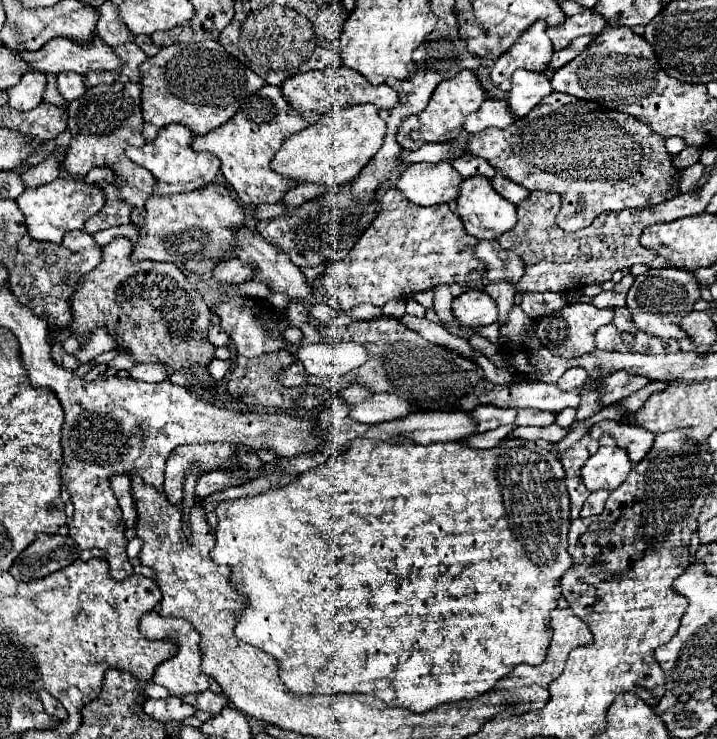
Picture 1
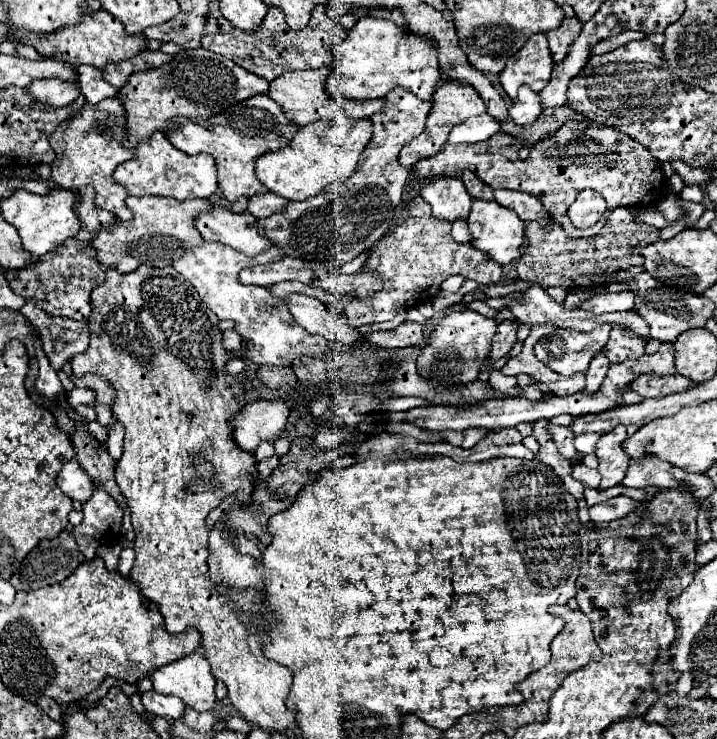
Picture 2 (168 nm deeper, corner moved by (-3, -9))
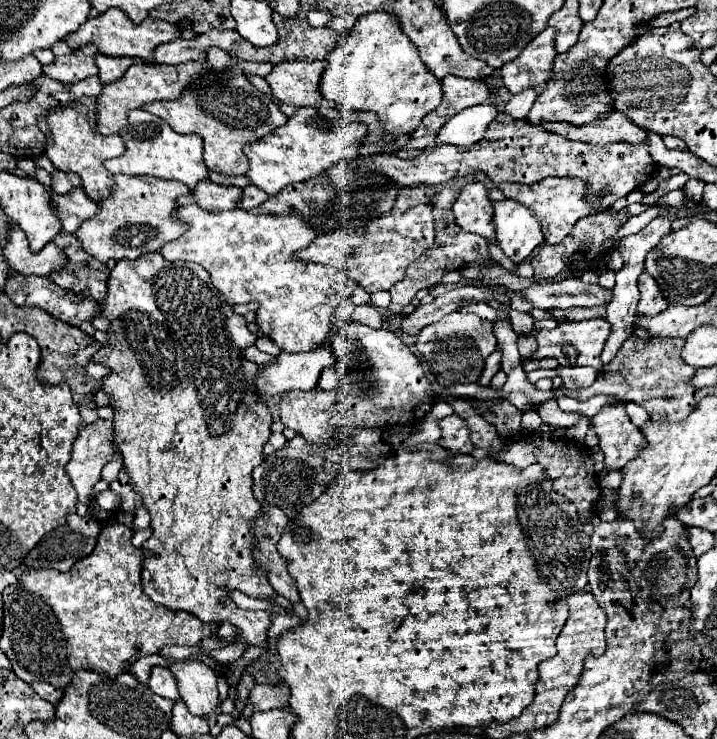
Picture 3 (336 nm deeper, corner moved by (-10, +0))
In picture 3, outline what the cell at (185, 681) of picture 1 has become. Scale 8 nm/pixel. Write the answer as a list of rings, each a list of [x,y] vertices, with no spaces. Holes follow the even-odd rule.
[[[173,660],[169,670],[175,674],[181,700],[191,714],[205,718],[217,710],[217,676],[207,664],[197,660]]]

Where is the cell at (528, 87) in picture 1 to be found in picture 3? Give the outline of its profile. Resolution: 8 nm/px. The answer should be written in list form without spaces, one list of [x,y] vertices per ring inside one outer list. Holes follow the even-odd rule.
[[[527,88],[527,90],[519,92],[519,94],[513,94],[511,100],[505,104],[503,112],[511,114],[513,118],[525,118],[527,112],[531,110],[531,104],[535,102],[535,98],[537,98],[537,94],[531,88]]]

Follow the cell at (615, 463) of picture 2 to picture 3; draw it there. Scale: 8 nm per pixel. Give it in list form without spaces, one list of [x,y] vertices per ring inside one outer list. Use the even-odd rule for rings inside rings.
[[[611,398],[601,412],[591,418],[591,426],[599,438],[599,448],[605,454],[607,470],[621,470],[647,444],[641,430],[627,416],[623,404],[623,400]]]

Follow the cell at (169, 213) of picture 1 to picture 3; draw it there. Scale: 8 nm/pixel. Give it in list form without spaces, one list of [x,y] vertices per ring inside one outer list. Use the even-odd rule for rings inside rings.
[[[113,174],[115,186],[107,198],[97,200],[97,214],[85,220],[75,236],[81,248],[95,260],[107,264],[109,260],[135,260],[143,252],[159,252],[165,242],[175,240],[183,232],[183,222],[175,220],[175,206],[181,194],[191,192],[177,180],[161,180],[155,176],[125,176]]]

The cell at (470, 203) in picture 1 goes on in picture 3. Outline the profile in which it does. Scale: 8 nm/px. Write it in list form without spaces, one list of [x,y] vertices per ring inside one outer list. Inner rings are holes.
[[[517,200],[493,202],[493,224],[501,250],[513,262],[523,262],[541,242],[543,232],[535,214]]]

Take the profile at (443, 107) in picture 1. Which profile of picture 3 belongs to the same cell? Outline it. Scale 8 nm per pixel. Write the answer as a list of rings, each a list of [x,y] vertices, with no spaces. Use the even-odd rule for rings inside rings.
[[[447,74],[441,80],[441,86],[443,86],[441,104],[423,120],[423,126],[433,134],[463,108],[483,104],[489,98],[489,88],[485,82],[467,80],[467,78]]]

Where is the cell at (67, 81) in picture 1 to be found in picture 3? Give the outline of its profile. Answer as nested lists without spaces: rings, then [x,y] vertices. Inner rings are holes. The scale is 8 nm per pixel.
[[[97,56],[97,66],[99,66],[99,78],[103,84],[115,82],[131,64],[141,64],[143,60],[133,58],[133,56]]]

